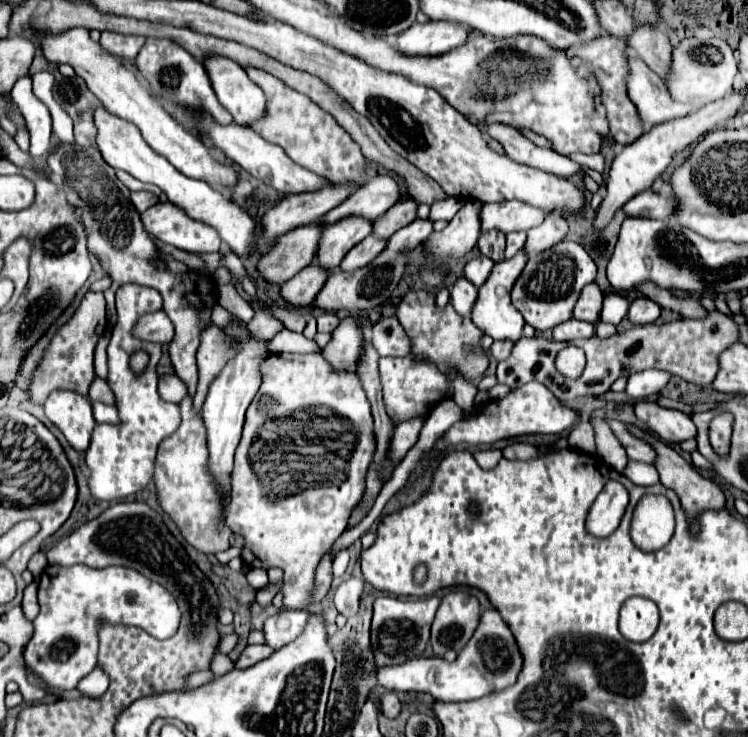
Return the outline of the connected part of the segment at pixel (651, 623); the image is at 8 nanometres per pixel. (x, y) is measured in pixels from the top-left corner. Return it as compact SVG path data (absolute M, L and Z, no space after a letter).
M630 597L620 609L620 633L633 642L644 642L658 627L658 607L650 599Z

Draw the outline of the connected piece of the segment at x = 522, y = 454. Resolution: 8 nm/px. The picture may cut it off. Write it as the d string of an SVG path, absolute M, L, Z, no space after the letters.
M512 443L502 449L502 455L506 459L532 459L538 455L538 449L528 443Z

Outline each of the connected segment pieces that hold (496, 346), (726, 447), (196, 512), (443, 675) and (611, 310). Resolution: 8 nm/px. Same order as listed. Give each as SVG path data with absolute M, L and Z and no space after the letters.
M494 341L490 347L490 355L498 361L502 361L506 355L510 355L510 349L514 347L514 341Z
M720 413L710 421L708 435L710 435L710 445L716 449L720 457L726 457L730 451L730 435L732 435L732 413Z
M186 397L180 403L182 423L174 435L164 439L158 447L156 457L156 497L160 507L170 515L170 519L178 525L182 537L202 553L218 553L228 549L228 539L232 531L226 527L222 517L222 499L214 485L214 479L208 475L206 461L206 429L202 417L192 411L192 399Z
M494 609L482 611L478 631L466 643L462 653L458 653L456 661L448 663L444 657L414 657L402 665L378 667L378 685L392 691L416 691L430 693L438 701L472 701L492 693L496 689L504 689L512 685L522 669L522 657L518 645L502 621L500 613Z
M608 293L604 295L604 307L602 307L602 321L606 323L614 323L618 325L622 321L622 317L628 313L628 305L630 301L618 293Z

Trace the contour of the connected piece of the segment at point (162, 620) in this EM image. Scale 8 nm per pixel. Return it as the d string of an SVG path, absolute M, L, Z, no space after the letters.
M50 565L46 567L46 571L42 573L40 577L40 587L38 587L38 601L40 601L40 613L38 617L34 619L34 635L30 639L30 643L26 645L24 649L24 659L26 659L26 665L50 687L48 691L70 691L70 689L76 689L78 681L84 679L94 667L96 667L96 661L98 661L98 619L106 619L110 623L124 623L124 625L134 625L134 627L140 627L144 629L146 633L150 633L152 637L156 639L168 639L172 637L176 631L178 631L178 621L180 621L180 609L178 609L178 603L176 603L176 597L164 589L162 585L158 585L156 581L150 581L148 577L144 577L142 573L134 571L134 569L128 569L128 567L104 567L104 569L92 569L92 567L86 567L86 565L72 565L72 567L56 567L56 565Z

